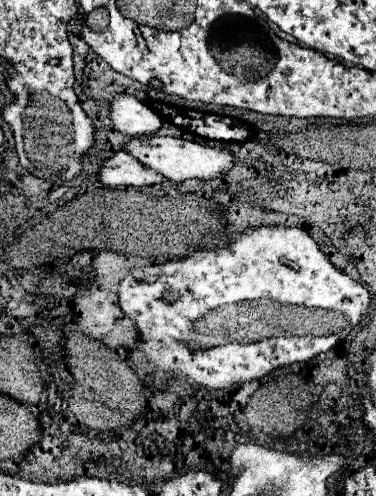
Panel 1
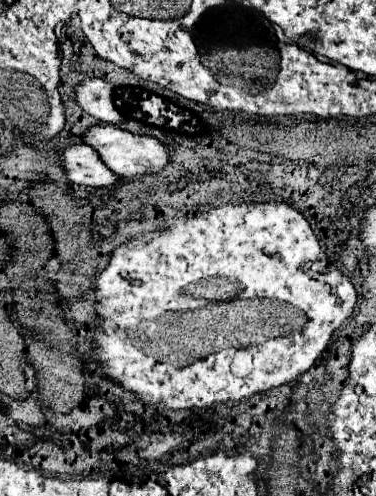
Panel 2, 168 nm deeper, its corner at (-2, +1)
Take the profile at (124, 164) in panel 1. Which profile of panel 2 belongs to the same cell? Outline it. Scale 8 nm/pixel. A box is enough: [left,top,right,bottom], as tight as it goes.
[61,145,121,187]

